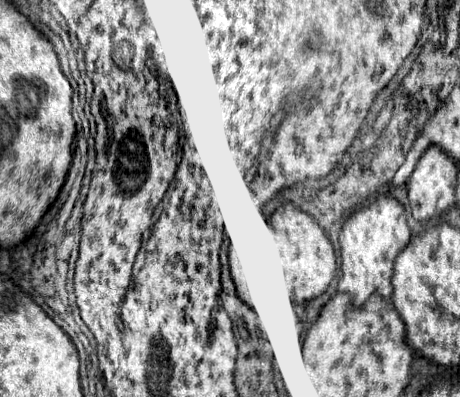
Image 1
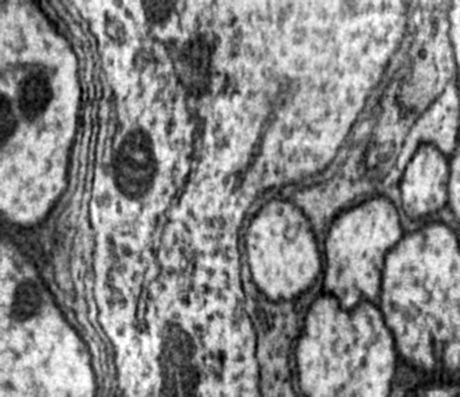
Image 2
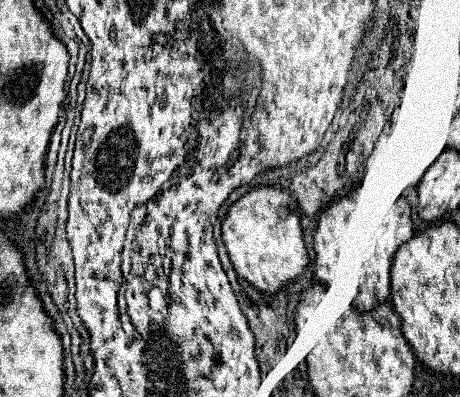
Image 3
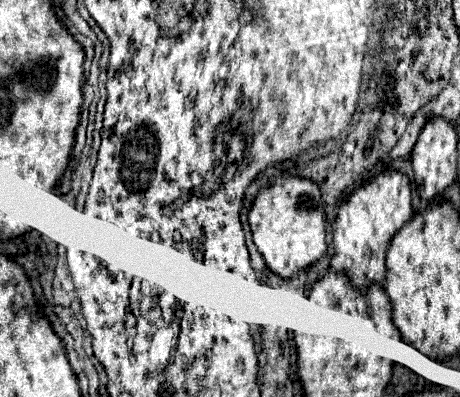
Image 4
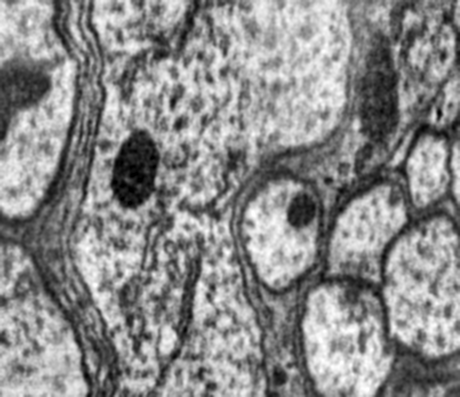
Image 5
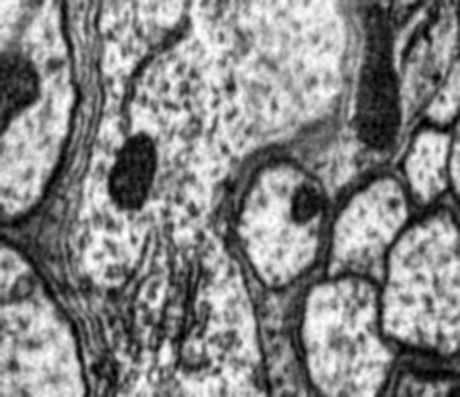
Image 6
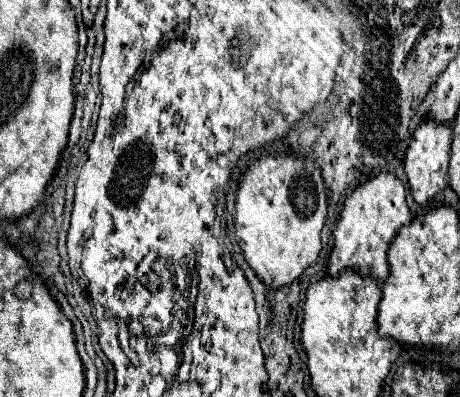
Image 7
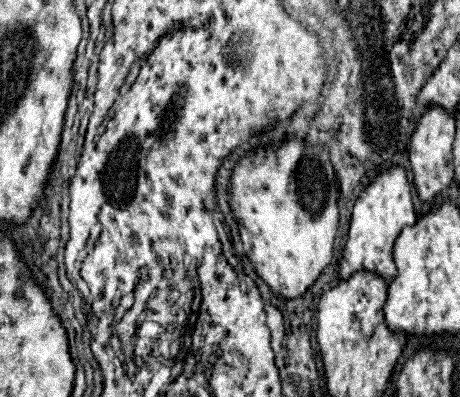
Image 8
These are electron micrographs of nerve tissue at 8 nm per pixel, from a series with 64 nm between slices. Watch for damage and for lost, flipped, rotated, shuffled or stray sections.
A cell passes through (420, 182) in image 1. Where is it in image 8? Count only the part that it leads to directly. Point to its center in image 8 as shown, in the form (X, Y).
(430, 156)

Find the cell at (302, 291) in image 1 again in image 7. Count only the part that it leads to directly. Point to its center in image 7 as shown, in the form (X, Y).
(281, 207)

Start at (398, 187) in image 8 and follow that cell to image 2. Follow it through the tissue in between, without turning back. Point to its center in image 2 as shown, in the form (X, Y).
(356, 245)

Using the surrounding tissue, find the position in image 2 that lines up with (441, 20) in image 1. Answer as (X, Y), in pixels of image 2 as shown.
(433, 17)

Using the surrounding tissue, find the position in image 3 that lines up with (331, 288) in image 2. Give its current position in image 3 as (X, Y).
(321, 284)

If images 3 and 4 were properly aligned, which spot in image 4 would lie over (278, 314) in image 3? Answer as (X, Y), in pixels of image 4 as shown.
(280, 332)

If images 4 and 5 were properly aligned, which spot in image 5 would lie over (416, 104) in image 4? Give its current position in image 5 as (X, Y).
(409, 119)

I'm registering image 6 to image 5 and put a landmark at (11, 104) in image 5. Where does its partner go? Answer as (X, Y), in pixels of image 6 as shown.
(11, 104)

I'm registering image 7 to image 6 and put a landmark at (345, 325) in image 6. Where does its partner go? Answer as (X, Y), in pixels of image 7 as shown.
(345, 325)

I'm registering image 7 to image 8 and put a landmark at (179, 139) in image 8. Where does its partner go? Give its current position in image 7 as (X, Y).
(191, 147)

